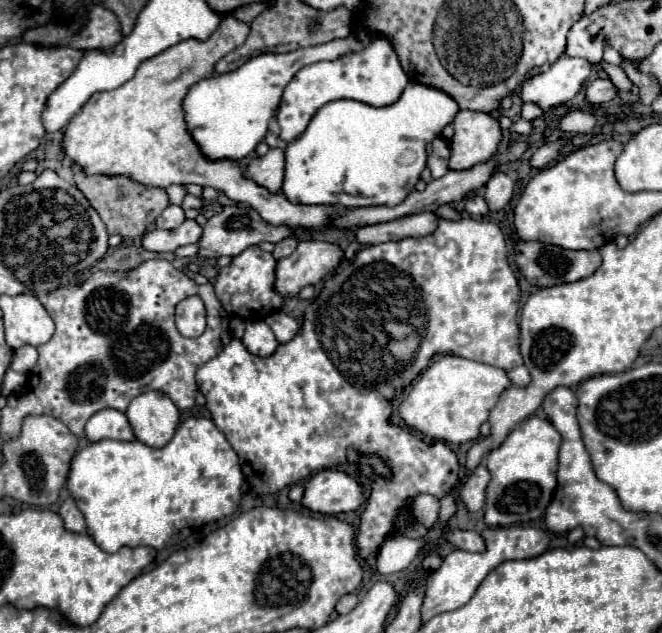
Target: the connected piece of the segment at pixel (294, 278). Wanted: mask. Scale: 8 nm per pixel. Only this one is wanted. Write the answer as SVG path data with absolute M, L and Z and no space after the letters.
M315 240L299 242L291 256L285 256L277 262L275 292L279 292L283 298L297 296L301 288L321 282L327 272L339 266L341 260L343 252L335 244Z

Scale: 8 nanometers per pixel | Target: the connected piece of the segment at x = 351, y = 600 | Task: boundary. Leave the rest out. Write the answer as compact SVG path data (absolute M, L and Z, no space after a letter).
M345 594L345 596L339 598L335 610L337 610L337 614L347 614L347 612L351 612L357 606L357 602L359 602L357 594Z

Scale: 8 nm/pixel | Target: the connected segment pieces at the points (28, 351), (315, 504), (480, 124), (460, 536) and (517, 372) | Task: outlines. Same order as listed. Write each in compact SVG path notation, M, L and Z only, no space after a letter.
M21 346L15 350L15 358L13 358L13 364L11 368L15 372L31 372L31 368L37 364L37 350L35 346Z
M321 470L307 482L303 506L321 514L339 514L357 510L363 500L363 488L351 474Z
M459 110L453 120L453 138L449 140L451 170L467 170L483 160L489 160L501 142L499 122L481 112Z
M453 529L446 532L446 537L450 543L457 548L470 552L483 552L485 542L480 534L475 531Z
M524 365L508 370L507 375L512 383L521 387L525 387L531 382L531 376Z

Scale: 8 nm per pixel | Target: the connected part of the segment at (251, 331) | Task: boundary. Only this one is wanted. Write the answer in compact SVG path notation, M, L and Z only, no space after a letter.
M255 320L253 324L247 324L245 336L241 338L245 348L255 356L271 356L275 348L279 346L275 334L263 320Z

